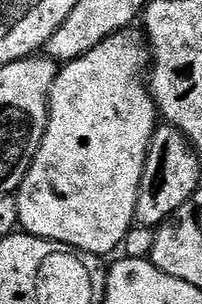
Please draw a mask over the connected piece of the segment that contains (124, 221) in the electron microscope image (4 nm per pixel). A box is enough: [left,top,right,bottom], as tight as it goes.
[16,29,158,257]

